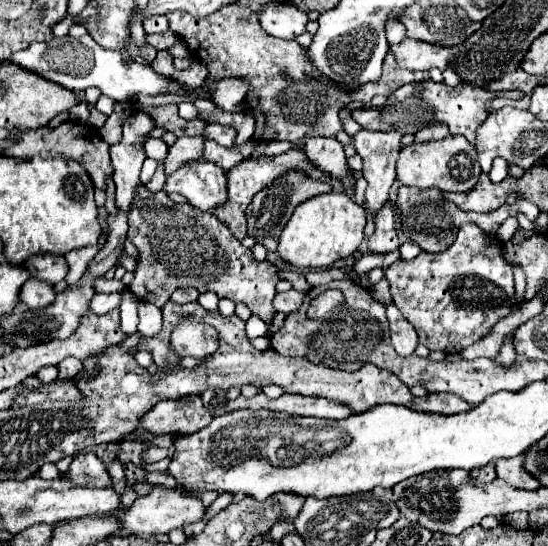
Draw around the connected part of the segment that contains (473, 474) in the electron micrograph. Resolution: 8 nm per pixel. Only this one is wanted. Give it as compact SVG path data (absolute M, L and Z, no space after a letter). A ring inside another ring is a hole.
M489 462L487 466L470 471L469 480L478 482L493 482L493 480L495 480L495 462ZM487 470L489 470L489 474L487 474Z

